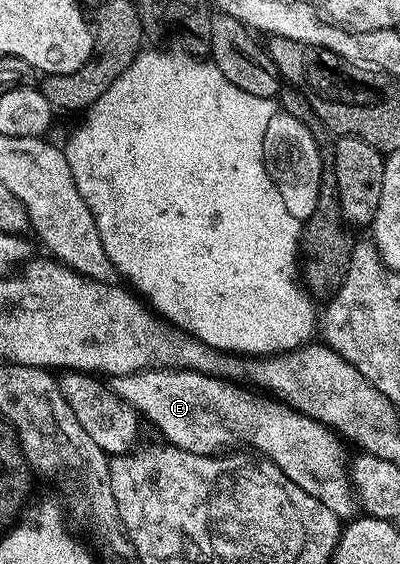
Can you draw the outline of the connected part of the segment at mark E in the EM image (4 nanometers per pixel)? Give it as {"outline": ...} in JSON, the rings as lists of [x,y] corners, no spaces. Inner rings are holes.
{"outline":[[[151,369],[113,376],[112,390],[132,405],[145,422],[147,419],[170,442],[171,448],[217,456],[227,450],[226,443],[231,443],[234,449],[255,447],[304,493],[328,505],[334,515],[355,514],[356,499],[344,463],[342,467],[340,441],[325,424],[281,402],[257,402],[240,388],[214,377],[195,369]]]}

